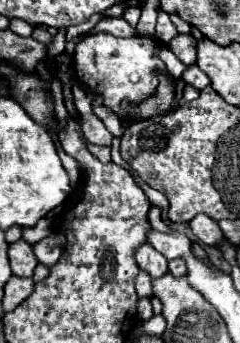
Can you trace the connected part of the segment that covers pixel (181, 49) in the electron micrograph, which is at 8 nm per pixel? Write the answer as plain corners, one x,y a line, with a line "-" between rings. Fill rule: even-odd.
178,34
176,38
170,40
170,50
186,64
196,64
196,40
194,36
184,36
184,34

